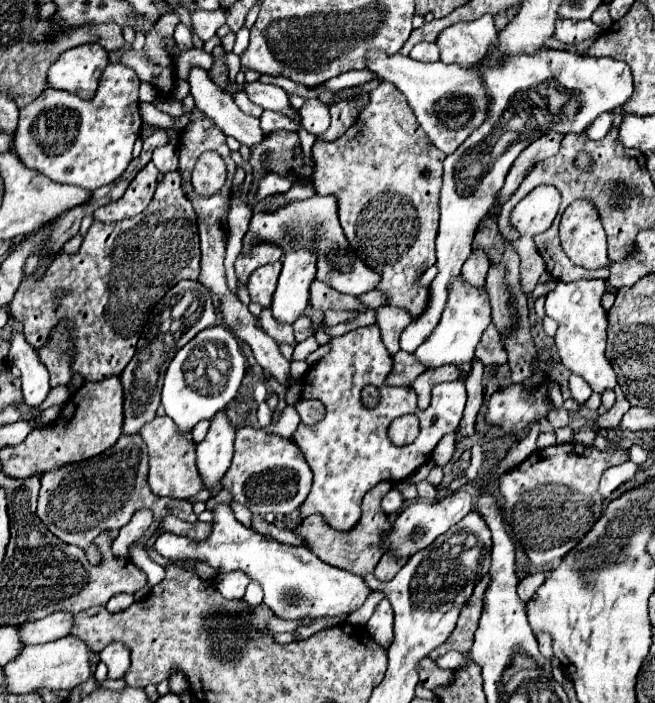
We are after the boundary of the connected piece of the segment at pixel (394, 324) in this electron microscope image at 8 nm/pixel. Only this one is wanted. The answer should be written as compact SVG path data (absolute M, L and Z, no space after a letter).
M380 306L376 308L376 324L382 330L382 342L388 352L398 352L398 336L406 324L412 322L412 316L406 308L396 306Z

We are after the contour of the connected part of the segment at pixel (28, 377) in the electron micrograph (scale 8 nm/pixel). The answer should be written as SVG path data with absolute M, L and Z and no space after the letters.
M10 332L10 354L8 362L18 366L22 376L22 394L30 406L38 406L50 392L50 376L40 362L38 352L26 342L22 332Z

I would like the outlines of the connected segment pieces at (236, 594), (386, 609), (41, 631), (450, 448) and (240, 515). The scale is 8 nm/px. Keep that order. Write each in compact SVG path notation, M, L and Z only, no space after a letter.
M226 572L226 574L216 576L216 588L228 600L242 598L248 582L250 580L248 580L248 576L244 576L244 572Z
M384 598L384 600L376 606L376 610L374 610L372 618L368 620L366 628L368 628L368 632L372 634L372 638L374 638L376 642L380 642L380 646L385 650L388 650L394 638L393 626L394 613L392 606L390 606L390 602Z
M54 612L42 620L26 622L20 626L24 644L42 644L64 638L74 628L74 616L70 612Z
M446 434L434 448L432 452L432 460L438 464L438 466L444 466L450 462L454 454L454 434Z
M232 501L230 503L230 506L231 506L237 520L242 522L242 524L244 524L246 527L251 528L252 517L254 514L251 513L250 510L248 510L248 508L246 508L246 506L241 505L238 502Z

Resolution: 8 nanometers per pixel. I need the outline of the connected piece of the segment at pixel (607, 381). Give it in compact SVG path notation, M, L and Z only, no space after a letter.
M576 280L576 282L558 282L556 288L546 294L546 314L550 318L554 318L558 322L558 332L554 336L556 340L556 348L558 348L558 354L560 354L560 360L562 364L580 374L594 392L604 392L606 388L614 388L618 382L616 382L616 374L614 374L614 368L612 364L608 362L608 358L604 356L604 350L606 350L606 326L608 326L608 318L606 318L606 310L602 308L602 294L606 290L606 284L604 280Z

